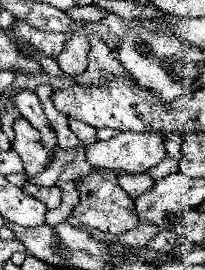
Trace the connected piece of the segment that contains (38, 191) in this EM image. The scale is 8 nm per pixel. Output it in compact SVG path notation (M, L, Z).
M25 184L23 186L23 192L37 198L37 200L43 200L45 202L45 208L51 210L51 208L57 208L61 204L61 190L57 186L51 186L51 188L43 188L43 186L33 186L33 184Z

